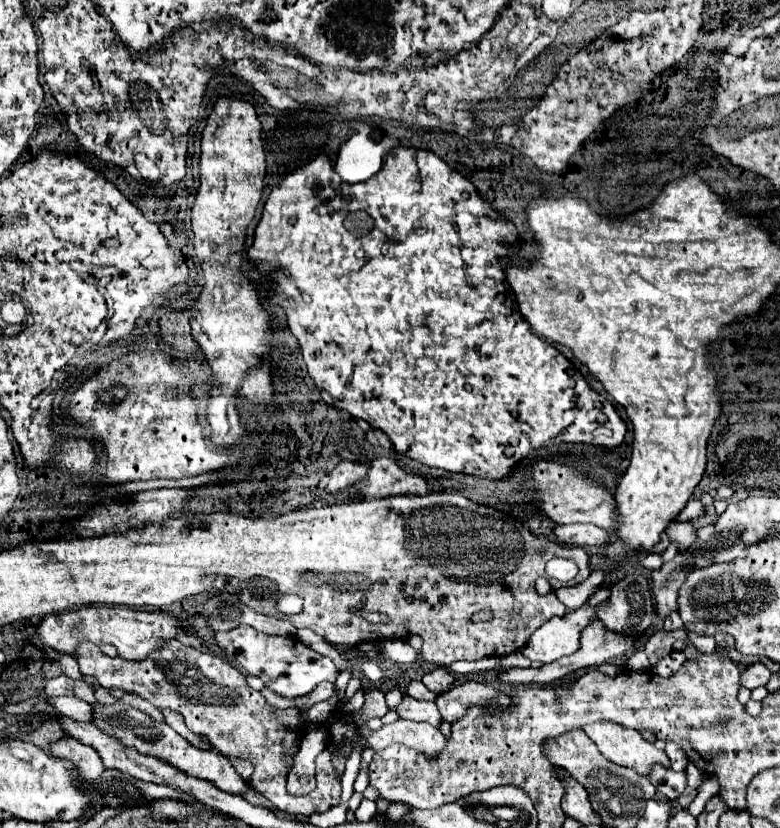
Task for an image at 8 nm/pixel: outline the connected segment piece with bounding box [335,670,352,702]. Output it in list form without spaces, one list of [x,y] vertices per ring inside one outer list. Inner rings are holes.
[[[351,670],[341,671],[338,675],[338,679],[335,681],[336,687],[338,687],[338,693],[337,693],[337,700],[340,702],[342,698],[344,697],[347,684],[352,678],[352,672]]]

